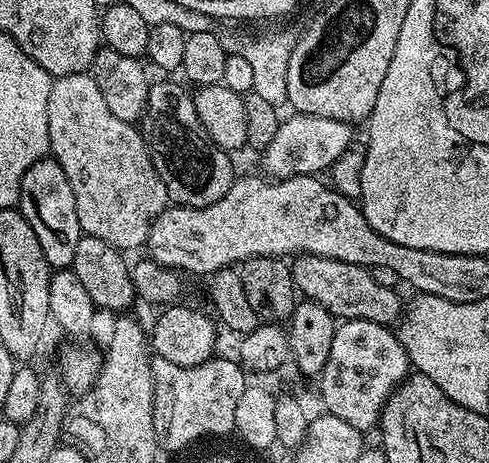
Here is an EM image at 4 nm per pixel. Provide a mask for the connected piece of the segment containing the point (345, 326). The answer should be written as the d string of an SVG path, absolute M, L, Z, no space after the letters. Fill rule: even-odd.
M348 319L335 328L329 361L318 376L319 395L323 398L326 414L341 417L353 429L370 432L379 422L387 399L397 384L409 374L407 354L398 334L390 326L377 321Z

